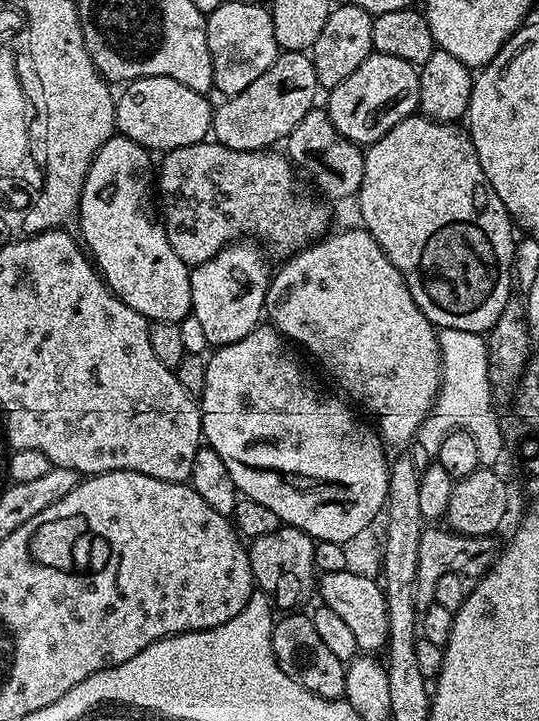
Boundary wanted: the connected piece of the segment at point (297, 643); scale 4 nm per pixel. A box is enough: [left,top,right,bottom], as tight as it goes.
[272,614,346,700]

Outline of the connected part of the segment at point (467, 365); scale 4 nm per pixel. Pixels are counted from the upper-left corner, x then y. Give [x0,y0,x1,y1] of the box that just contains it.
[415,328,503,467]

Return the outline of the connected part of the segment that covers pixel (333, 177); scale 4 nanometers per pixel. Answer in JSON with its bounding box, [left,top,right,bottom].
[286,107,364,201]

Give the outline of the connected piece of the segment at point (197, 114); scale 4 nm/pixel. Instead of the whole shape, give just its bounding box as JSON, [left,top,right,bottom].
[115,76,214,154]

